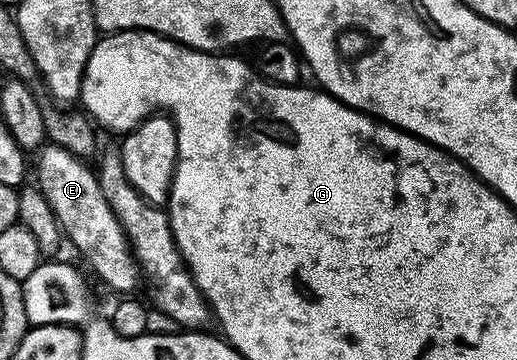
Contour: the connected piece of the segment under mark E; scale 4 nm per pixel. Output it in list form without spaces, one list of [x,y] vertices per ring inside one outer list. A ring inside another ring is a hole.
[[[48,142],[34,156],[33,175],[39,178],[37,186],[49,201],[64,236],[83,254],[84,261],[95,270],[96,277],[115,291],[131,293],[141,283],[139,264],[131,252],[131,243],[127,240],[121,221],[113,213],[105,193],[101,193],[99,178],[86,165],[69,149]]]

